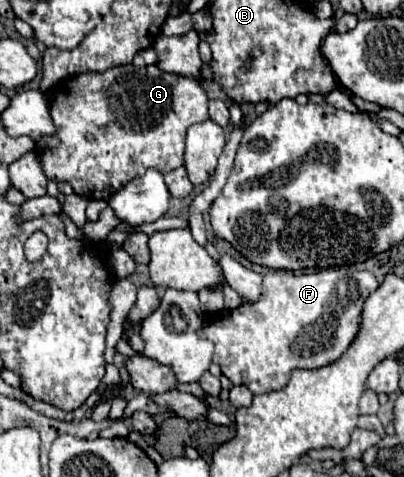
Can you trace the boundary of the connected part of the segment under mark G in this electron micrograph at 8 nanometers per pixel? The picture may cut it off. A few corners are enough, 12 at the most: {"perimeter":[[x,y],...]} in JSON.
{"perimeter":[[115,66],[47,92],[49,180],[109,200],[183,164],[197,80]]}

